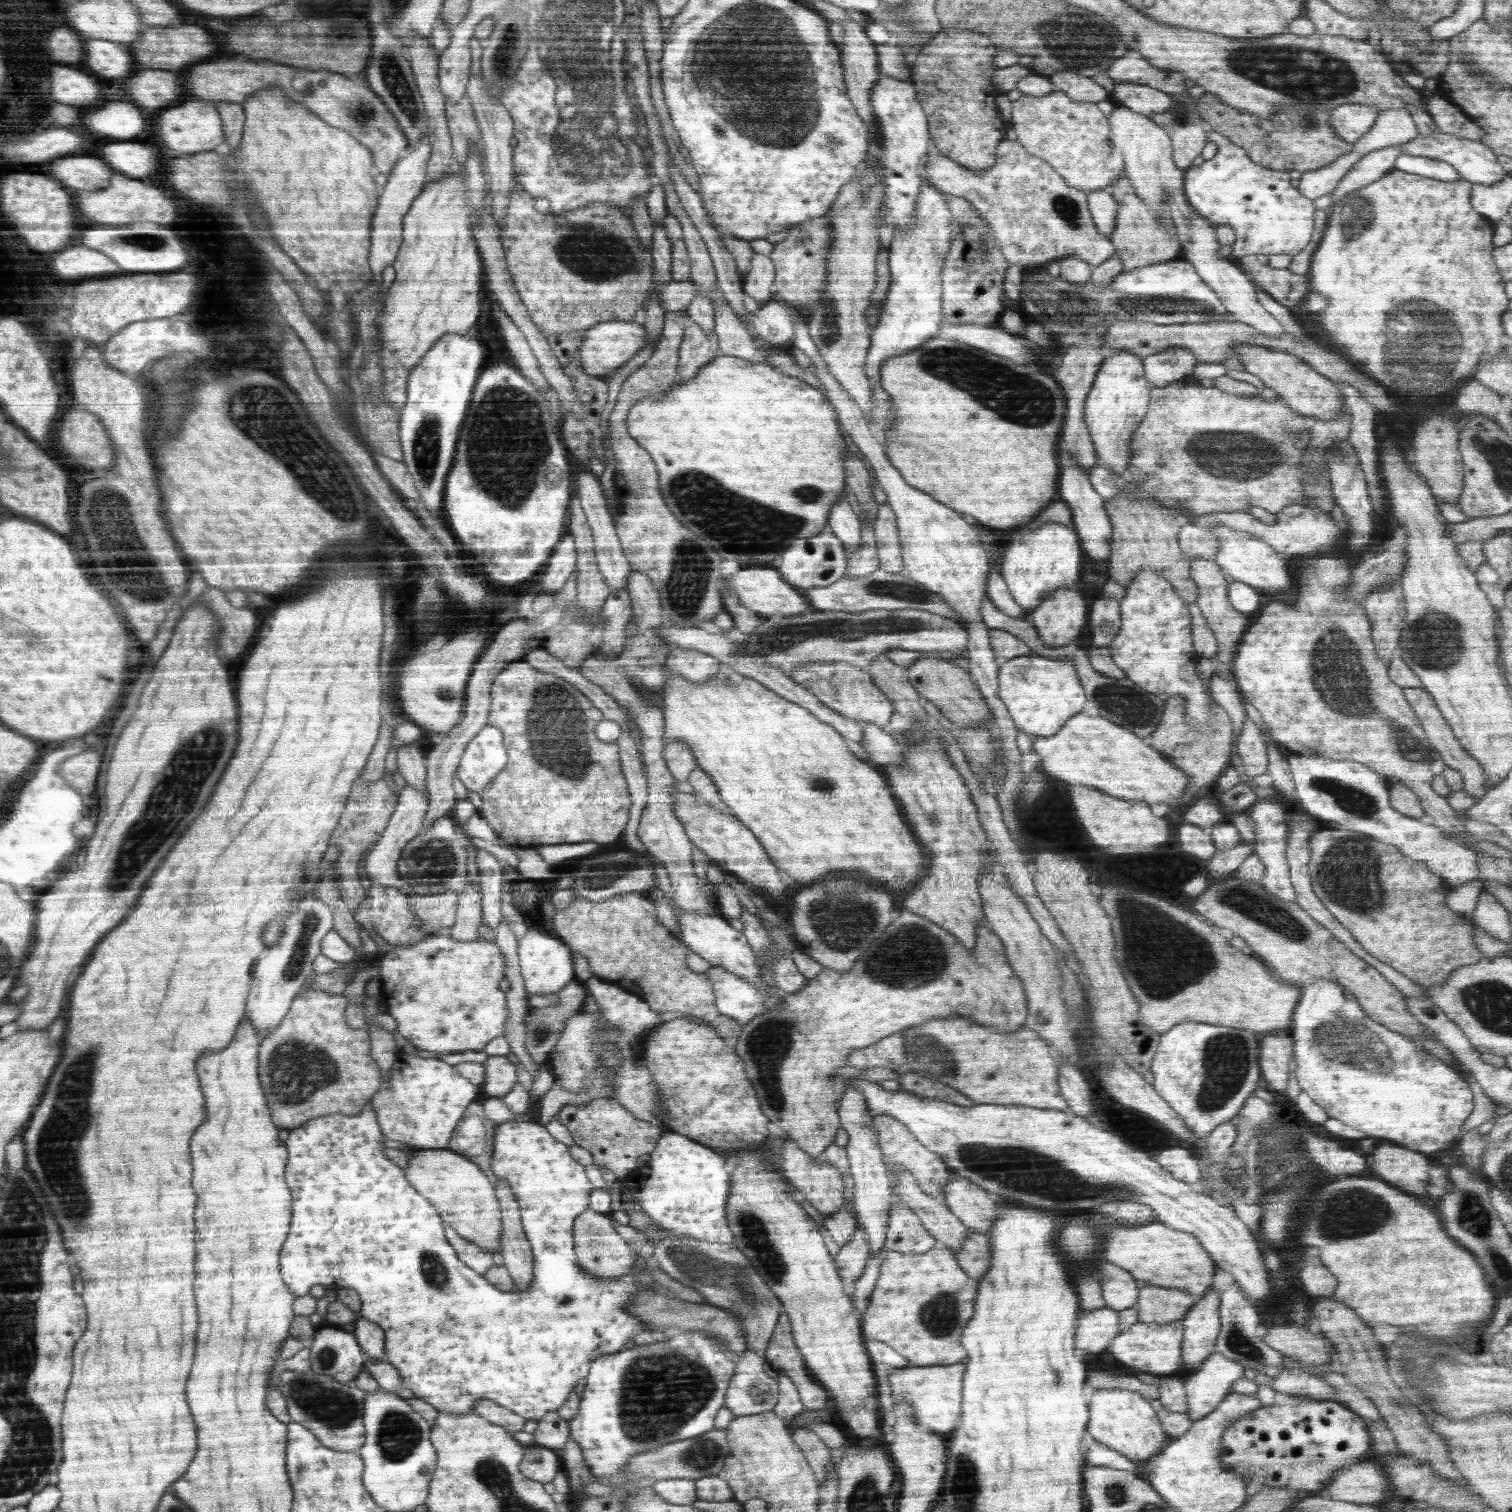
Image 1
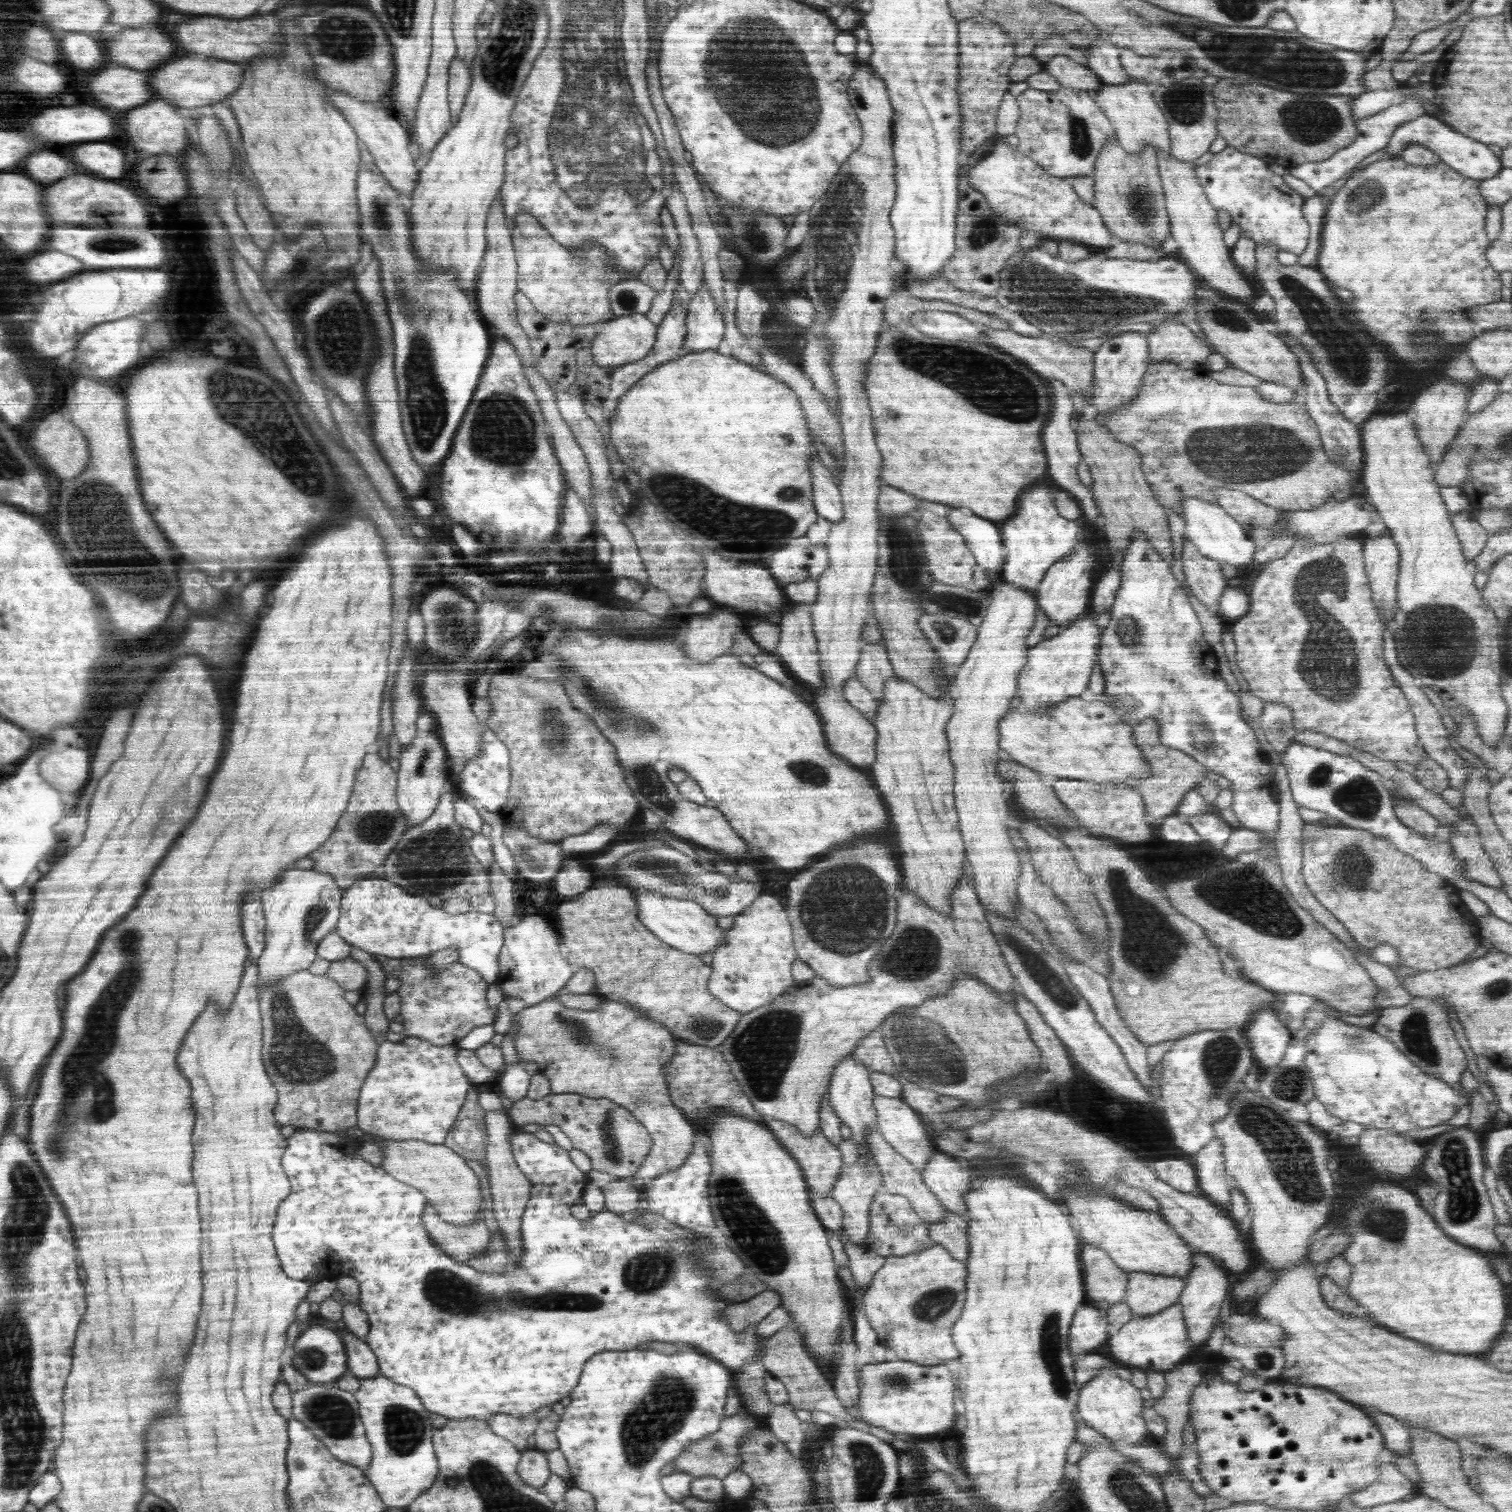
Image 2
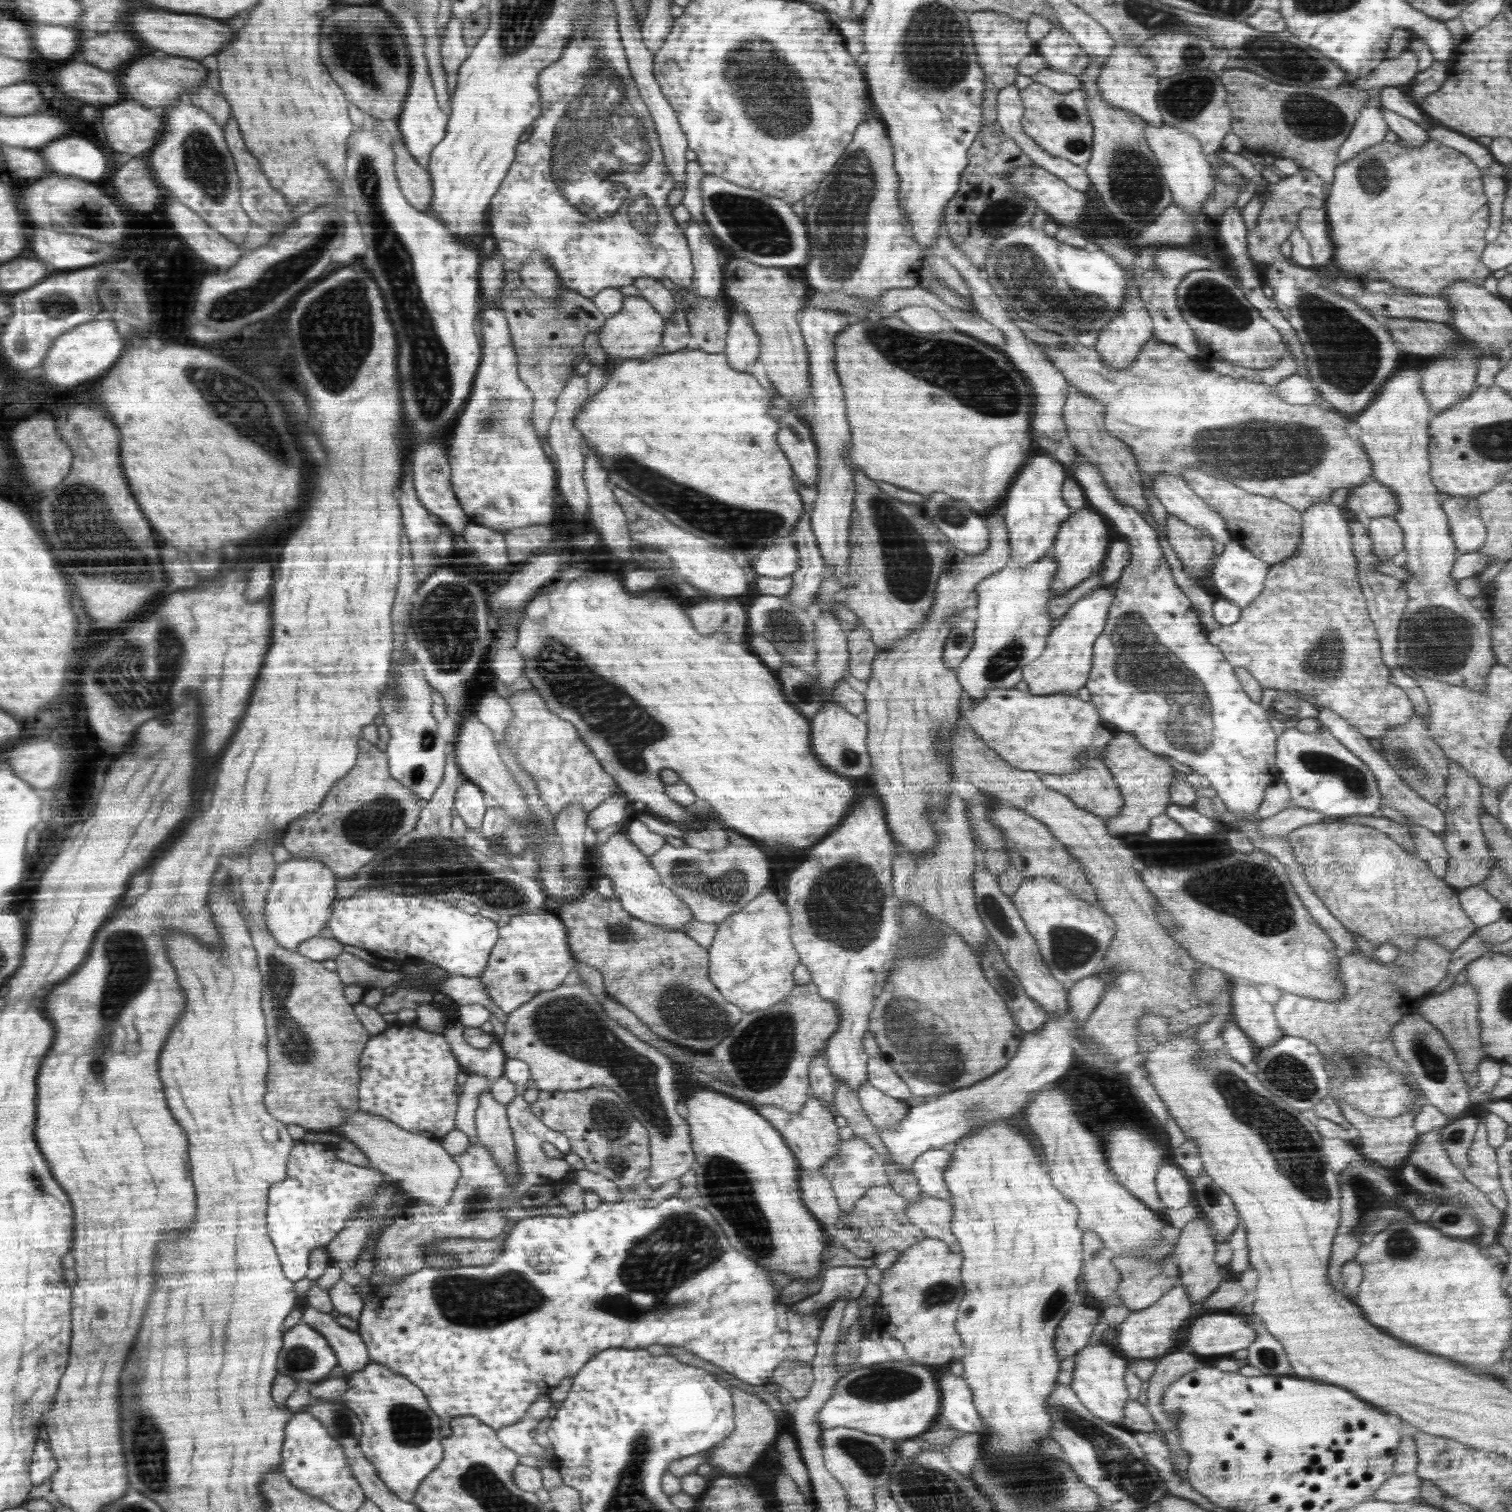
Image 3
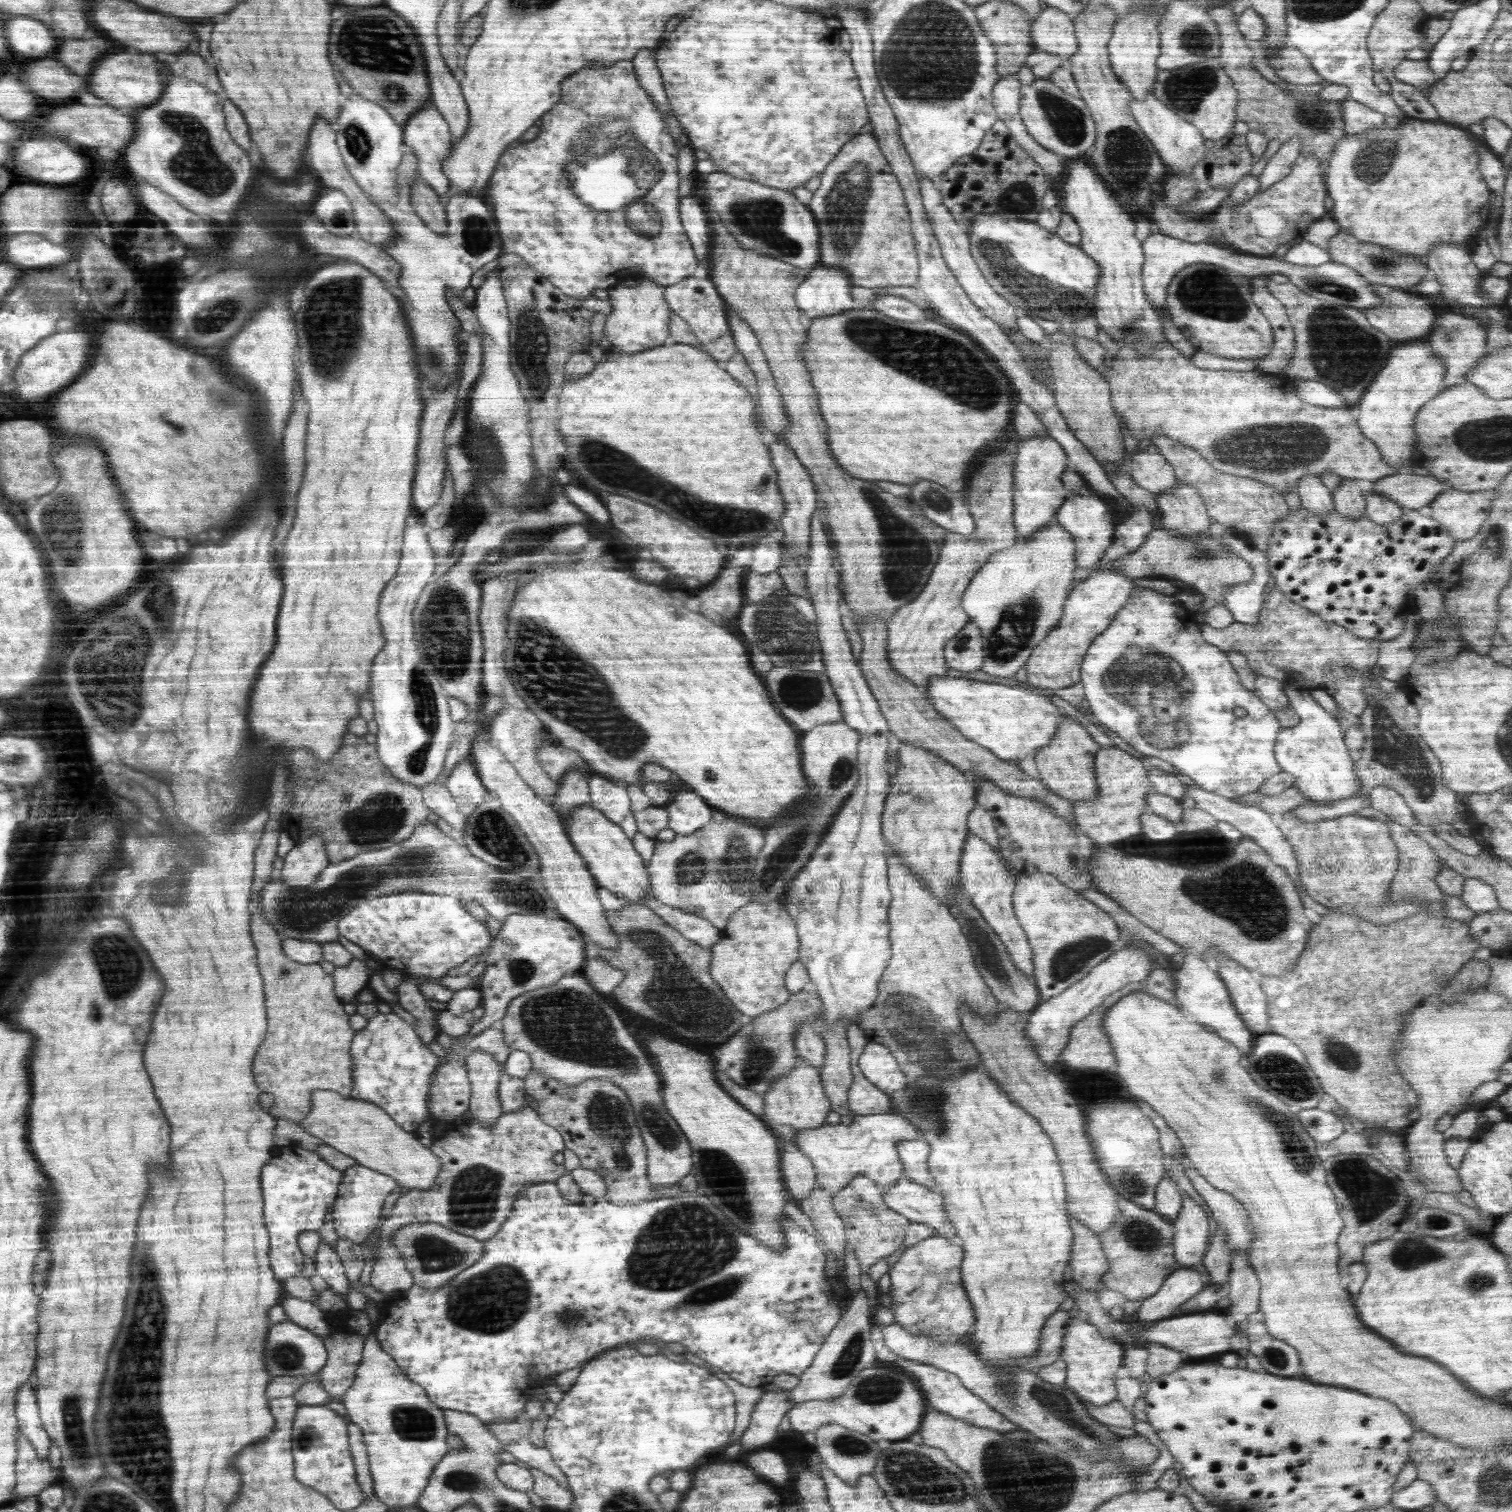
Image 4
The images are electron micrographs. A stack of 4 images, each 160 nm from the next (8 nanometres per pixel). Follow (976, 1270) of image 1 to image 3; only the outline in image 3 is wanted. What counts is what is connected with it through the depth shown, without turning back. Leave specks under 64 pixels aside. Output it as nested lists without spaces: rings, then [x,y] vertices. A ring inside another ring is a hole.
[[[922,1194],[917,1201],[910,1201],[906,1205],[906,1218],[916,1226],[928,1238],[939,1238],[949,1245],[949,1249],[955,1253],[961,1252],[958,1239],[951,1231],[952,1205],[950,1200],[934,1198]]]

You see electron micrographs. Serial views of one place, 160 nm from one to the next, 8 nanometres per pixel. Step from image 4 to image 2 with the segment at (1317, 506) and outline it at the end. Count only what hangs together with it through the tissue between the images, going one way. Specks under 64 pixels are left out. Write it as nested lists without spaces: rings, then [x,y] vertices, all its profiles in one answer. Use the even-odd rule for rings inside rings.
[[[1357,536],[1348,537],[1324,544],[1302,539],[1293,544],[1293,547],[1286,553],[1286,556],[1266,563],[1260,569],[1257,582],[1249,590],[1251,597],[1248,613],[1231,622],[1231,631],[1234,636],[1234,644],[1236,644],[1234,662],[1236,662],[1238,670],[1240,670],[1240,674],[1248,682],[1249,690],[1256,696],[1259,696],[1264,704],[1277,702],[1286,705],[1293,714],[1292,724],[1296,733],[1312,730],[1312,732],[1327,734],[1385,761],[1406,762],[1417,765],[1419,762],[1427,759],[1428,756],[1419,742],[1419,736],[1416,734],[1416,722],[1410,703],[1402,689],[1397,685],[1397,681],[1392,676],[1392,673],[1388,670],[1387,662],[1383,657],[1383,621],[1379,616],[1379,608],[1376,608],[1371,599],[1372,592],[1370,592],[1368,577],[1365,571],[1363,545],[1360,538]]]

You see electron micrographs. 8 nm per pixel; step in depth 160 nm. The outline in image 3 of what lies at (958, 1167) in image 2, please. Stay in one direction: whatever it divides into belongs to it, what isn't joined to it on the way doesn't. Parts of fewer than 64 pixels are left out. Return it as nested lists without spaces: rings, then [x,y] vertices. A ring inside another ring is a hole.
[[[934,1147],[921,1152],[910,1164],[923,1194],[950,1200],[951,1194],[943,1179],[950,1157],[950,1149]]]

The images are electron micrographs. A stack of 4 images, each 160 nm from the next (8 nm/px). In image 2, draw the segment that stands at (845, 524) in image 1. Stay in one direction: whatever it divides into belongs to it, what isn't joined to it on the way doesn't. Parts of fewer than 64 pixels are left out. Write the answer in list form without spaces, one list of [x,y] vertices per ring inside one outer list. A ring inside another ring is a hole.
[[[812,460],[814,503],[817,514],[831,523],[842,522],[844,511],[842,496],[833,474],[819,460]]]

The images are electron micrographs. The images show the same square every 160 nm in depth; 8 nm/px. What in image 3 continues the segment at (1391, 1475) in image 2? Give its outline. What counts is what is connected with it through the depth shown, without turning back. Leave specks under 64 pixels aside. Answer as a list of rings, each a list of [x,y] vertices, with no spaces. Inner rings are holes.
[[[1415,1473],[1393,1475],[1374,1491],[1373,1498],[1391,1503],[1408,1502],[1421,1496],[1421,1491],[1420,1479]]]

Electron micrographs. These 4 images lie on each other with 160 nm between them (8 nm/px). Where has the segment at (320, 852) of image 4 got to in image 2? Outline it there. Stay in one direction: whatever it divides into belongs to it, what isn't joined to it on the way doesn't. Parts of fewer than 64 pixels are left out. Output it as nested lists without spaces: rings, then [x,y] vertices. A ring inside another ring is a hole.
[[[292,868],[288,870],[288,872],[284,872],[284,876],[280,878],[280,881],[278,881],[276,885],[272,885],[269,889],[262,889],[259,893],[261,895],[261,903],[265,916],[265,948],[262,954],[260,954],[257,964],[260,968],[260,970],[258,970],[258,978],[261,979],[262,988],[264,988],[268,985],[273,985],[278,981],[284,981],[289,974],[298,973],[300,970],[304,970],[304,968],[308,968],[308,966],[312,964],[312,960],[316,958],[316,946],[318,946],[318,944],[312,944],[312,942],[323,941],[326,935],[336,929],[337,922],[341,918],[341,898],[344,896],[344,890],[337,885],[336,879],[333,876],[330,876],[330,874],[321,873],[314,869],[307,870]]]

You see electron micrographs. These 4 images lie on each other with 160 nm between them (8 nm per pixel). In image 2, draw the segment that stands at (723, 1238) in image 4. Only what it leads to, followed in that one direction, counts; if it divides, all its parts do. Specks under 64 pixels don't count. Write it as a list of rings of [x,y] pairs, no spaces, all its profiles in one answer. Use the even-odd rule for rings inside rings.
[[[514,1128],[511,1135],[511,1145],[516,1164],[521,1171],[531,1180],[531,1193],[525,1206],[525,1212],[521,1218],[521,1234],[523,1242],[523,1255],[519,1265],[510,1266],[504,1273],[483,1273],[475,1267],[468,1266],[465,1262],[454,1259],[446,1250],[438,1250],[432,1242],[429,1232],[426,1234],[424,1225],[421,1223],[422,1214],[427,1209],[429,1202],[423,1191],[410,1187],[405,1182],[400,1182],[391,1175],[384,1167],[376,1167],[373,1163],[357,1154],[354,1144],[346,1144],[350,1141],[347,1136],[342,1136],[342,1131],[326,1132],[320,1130],[298,1129],[287,1138],[288,1146],[285,1148],[284,1164],[286,1174],[292,1190],[290,1198],[280,1204],[276,1226],[272,1230],[272,1240],[276,1246],[278,1260],[282,1264],[282,1270],[290,1274],[290,1278],[303,1281],[306,1277],[319,1274],[319,1279],[334,1279],[349,1276],[359,1282],[360,1300],[359,1306],[369,1315],[370,1330],[365,1336],[365,1343],[376,1354],[379,1373],[386,1378],[393,1379],[398,1384],[409,1386],[416,1391],[429,1413],[440,1414],[448,1419],[464,1420],[476,1418],[484,1421],[493,1418],[496,1414],[508,1414],[517,1418],[526,1418],[536,1414],[542,1406],[556,1404],[558,1400],[570,1396],[570,1392],[578,1386],[581,1374],[586,1362],[605,1351],[625,1351],[632,1348],[640,1348],[644,1342],[660,1340],[660,1342],[682,1342],[682,1346],[697,1348],[710,1358],[716,1358],[730,1370],[740,1372],[749,1362],[755,1362],[759,1356],[766,1352],[766,1342],[759,1343],[757,1324],[749,1326],[743,1331],[735,1331],[729,1322],[722,1317],[724,1309],[733,1304],[732,1301],[719,1299],[712,1291],[711,1272],[700,1266],[701,1258],[693,1255],[695,1246],[691,1240],[701,1238],[694,1234],[693,1230],[684,1230],[677,1224],[672,1224],[662,1216],[648,1212],[646,1216],[629,1222],[613,1211],[604,1210],[596,1213],[592,1219],[583,1221],[572,1214],[576,1201],[580,1201],[582,1190],[586,1185],[586,1172],[581,1171],[577,1165],[568,1158],[568,1152],[557,1144],[544,1143],[537,1139],[534,1134]]]

